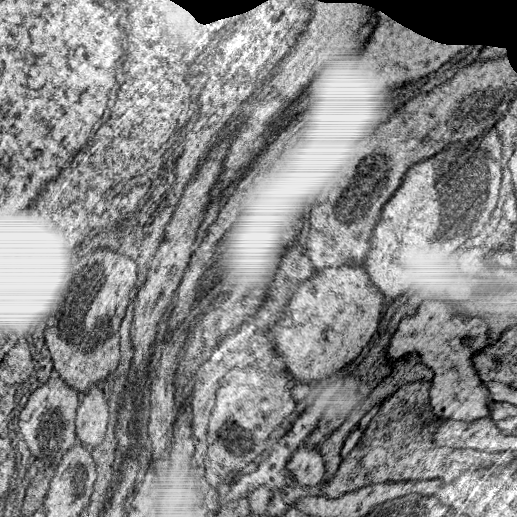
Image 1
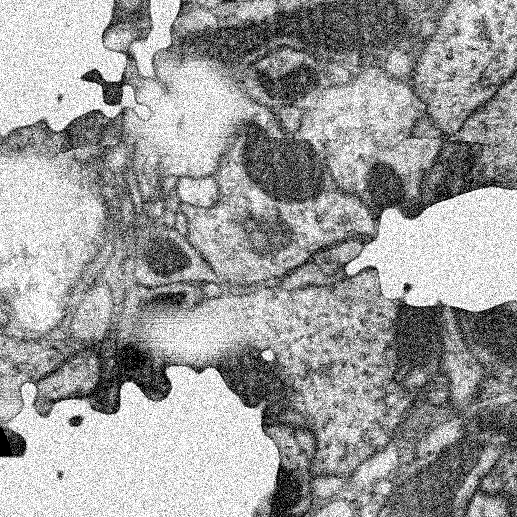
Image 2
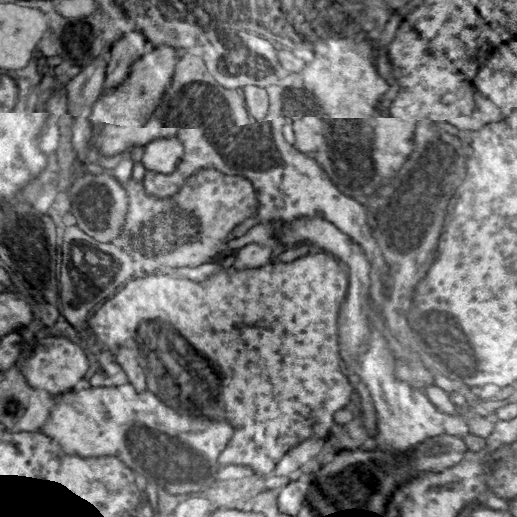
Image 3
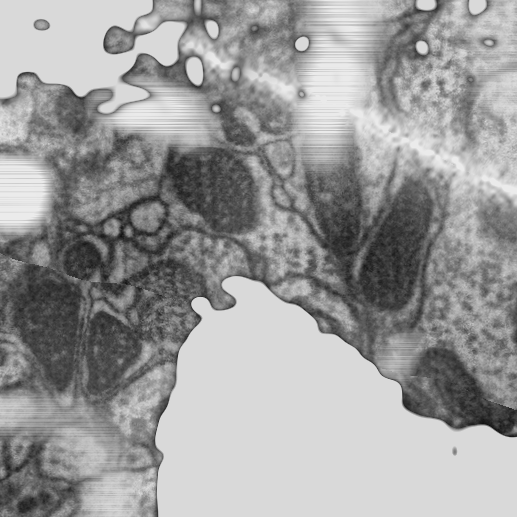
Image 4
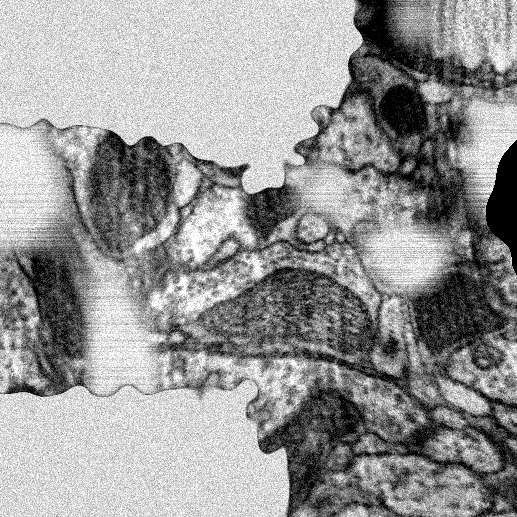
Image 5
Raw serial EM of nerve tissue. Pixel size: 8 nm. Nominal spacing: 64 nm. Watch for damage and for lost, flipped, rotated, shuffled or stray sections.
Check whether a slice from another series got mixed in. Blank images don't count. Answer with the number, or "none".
1

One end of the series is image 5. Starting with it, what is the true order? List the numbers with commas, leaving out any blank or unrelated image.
5, 4, 3, 2

